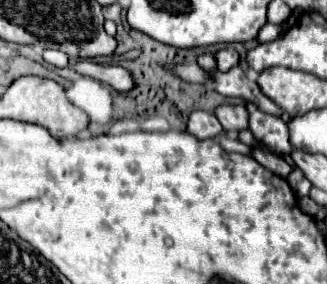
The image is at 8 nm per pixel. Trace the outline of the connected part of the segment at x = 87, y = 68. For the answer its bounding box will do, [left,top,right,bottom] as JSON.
[74,61,132,91]

